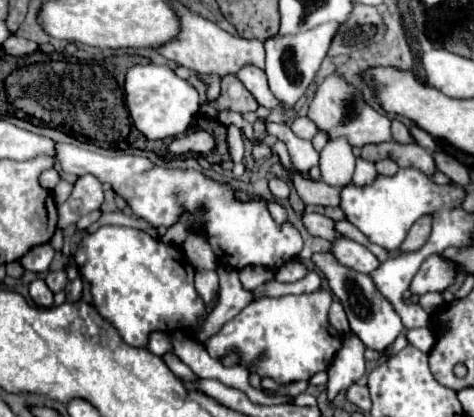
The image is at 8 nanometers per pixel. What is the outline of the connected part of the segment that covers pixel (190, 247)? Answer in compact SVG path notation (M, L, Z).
M190 233L186 239L184 239L184 255L188 259L188 263L202 271L202 269L216 269L216 257L212 253L212 249L208 249L208 243L204 241L204 237L196 235L196 233Z

